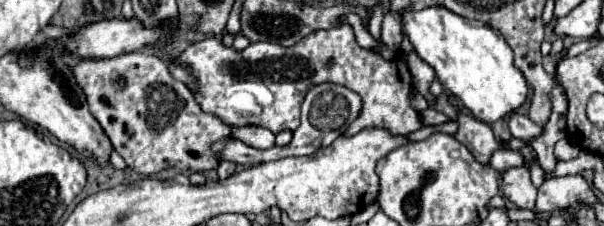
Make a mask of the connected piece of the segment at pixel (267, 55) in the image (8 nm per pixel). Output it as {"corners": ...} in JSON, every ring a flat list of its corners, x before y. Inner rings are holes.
{"corners":[[340,25,340,29,310,33,292,47,250,43,244,51,234,51,232,47,224,47,218,37,208,37,192,43,176,61,192,67,192,73,198,79,194,97,200,109,232,127,258,125,270,129,274,135,280,131,294,131,300,123,304,93,314,85,332,81,356,91,364,101,360,117,344,131,346,137,356,135,366,127,386,129,392,135,408,135,422,127,420,115,410,105,412,75,404,55,412,51,412,43,404,35,394,61,386,61,380,53,360,47,350,25]]}

